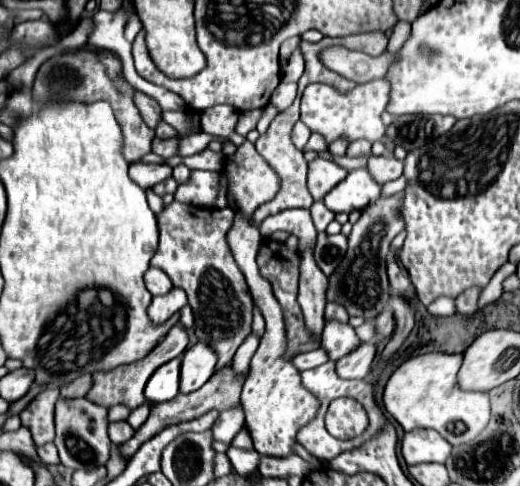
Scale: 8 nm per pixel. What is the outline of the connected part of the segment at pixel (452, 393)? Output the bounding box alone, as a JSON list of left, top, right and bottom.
[383,353,491,445]

